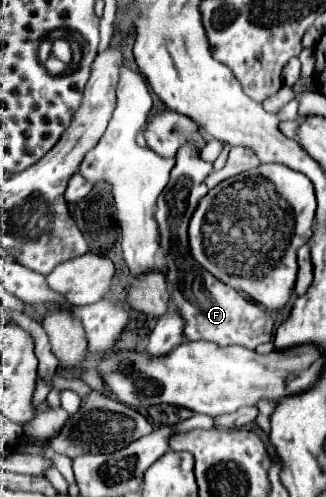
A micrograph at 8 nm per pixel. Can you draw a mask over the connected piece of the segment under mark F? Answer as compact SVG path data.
M183 145L177 153L177 165L171 171L171 179L157 199L157 225L161 233L161 249L165 253L167 281L171 289L171 301L181 311L185 319L185 337L189 341L213 341L217 345L241 345L245 349L255 349L273 337L273 319L257 303L247 301L235 289L223 285L209 271L195 263L189 251L187 225L199 203L207 193L205 177L211 173L211 163L199 159L199 151L193 145Z

